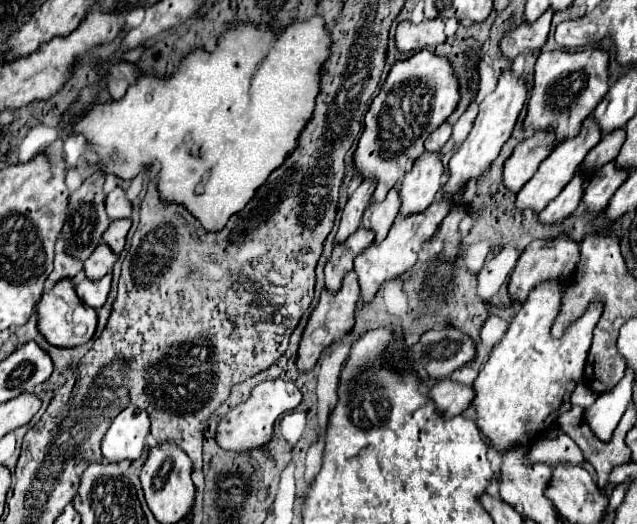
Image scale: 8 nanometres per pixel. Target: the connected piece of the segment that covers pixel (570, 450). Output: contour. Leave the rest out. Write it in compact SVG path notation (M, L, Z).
M558 429L556 439L540 439L530 447L528 461L548 463L548 465L558 465L558 463L578 465L578 463L584 463L584 457L578 445L574 445L574 441L562 429Z

